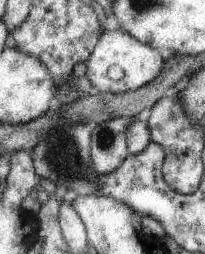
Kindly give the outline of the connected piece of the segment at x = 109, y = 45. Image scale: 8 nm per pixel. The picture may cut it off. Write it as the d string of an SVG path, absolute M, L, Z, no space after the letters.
M105 29L99 45L85 64L87 68L85 77L100 93L124 93L136 91L155 80L163 71L164 60L158 49L142 44L128 32Z

